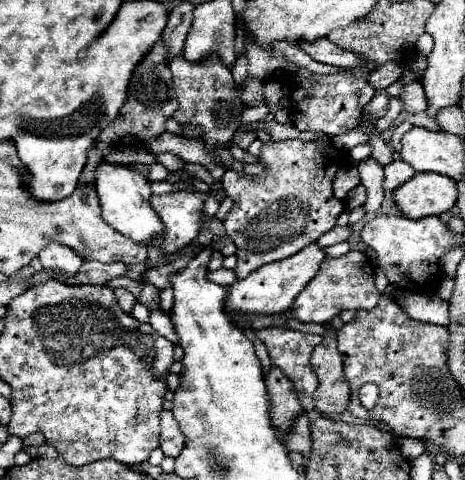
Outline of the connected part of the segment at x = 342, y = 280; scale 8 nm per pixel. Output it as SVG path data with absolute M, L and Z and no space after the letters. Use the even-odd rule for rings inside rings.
M351 250L339 258L327 256L321 262L317 276L295 298L291 314L301 322L325 324L331 322L343 310L371 310L379 300L379 292L375 290L373 278L375 278L373 264L363 252Z

